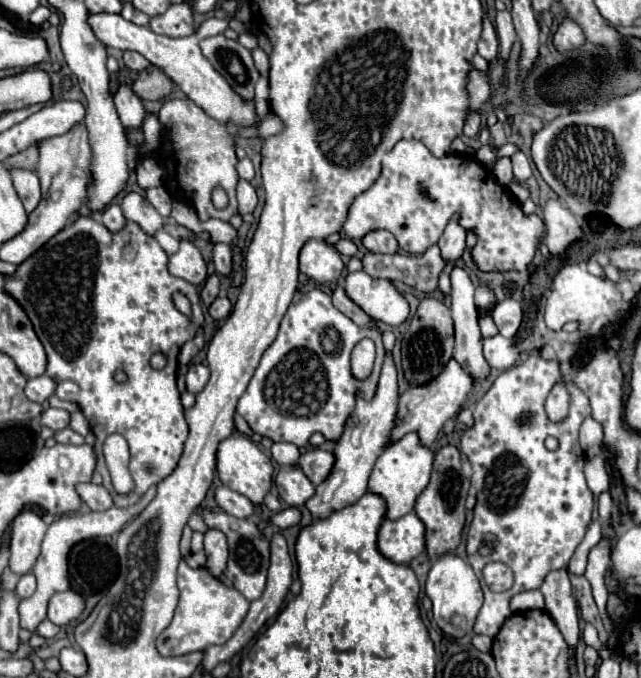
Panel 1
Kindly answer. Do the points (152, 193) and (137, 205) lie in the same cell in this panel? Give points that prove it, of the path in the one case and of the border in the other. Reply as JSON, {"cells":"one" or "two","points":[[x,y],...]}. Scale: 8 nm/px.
{"cells":"two","points":[[145,196],[146,199],[157,209],[157,212],[159,212],[159,214],[161,214],[161,216],[165,220]]}

